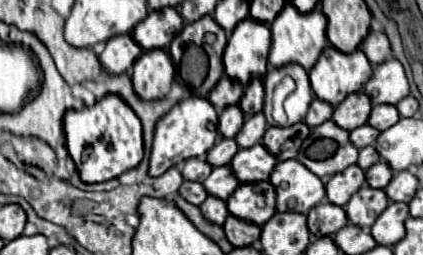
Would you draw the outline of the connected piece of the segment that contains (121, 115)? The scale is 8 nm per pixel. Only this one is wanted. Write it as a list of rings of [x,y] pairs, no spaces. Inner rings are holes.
[[[106,95],[92,107],[82,107],[80,111],[68,111],[64,117],[66,145],[68,153],[76,163],[76,169],[84,183],[100,183],[134,169],[144,157],[142,123],[130,105],[120,95]],[[90,145],[92,151],[86,155],[84,147]]]

